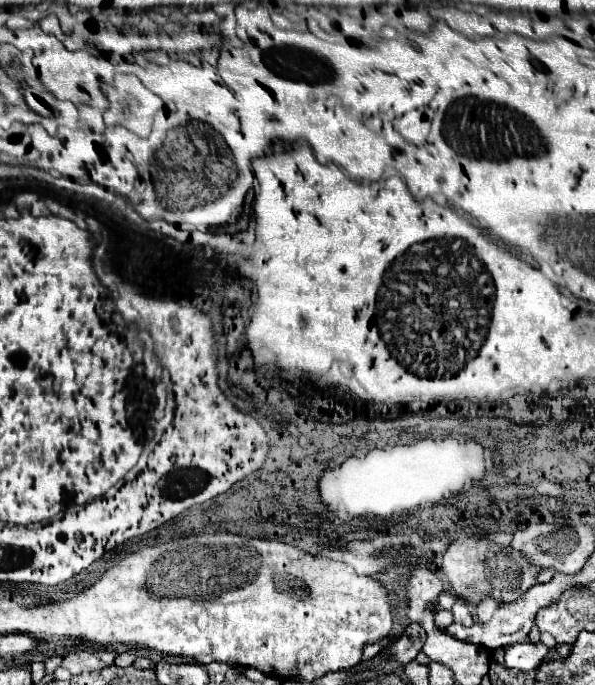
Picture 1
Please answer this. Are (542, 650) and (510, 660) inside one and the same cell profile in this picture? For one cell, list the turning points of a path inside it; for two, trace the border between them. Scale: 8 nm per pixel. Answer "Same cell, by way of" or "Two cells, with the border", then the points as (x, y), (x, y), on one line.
Same cell, by way of (516, 664)

